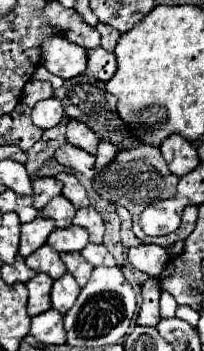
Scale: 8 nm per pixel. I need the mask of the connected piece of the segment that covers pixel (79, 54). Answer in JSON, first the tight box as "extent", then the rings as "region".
{"extent":[41,36,87,78],"region":[[[51,36],[41,44],[43,66],[61,78],[73,78],[81,74],[87,66],[87,50],[65,40],[63,36]]]}

